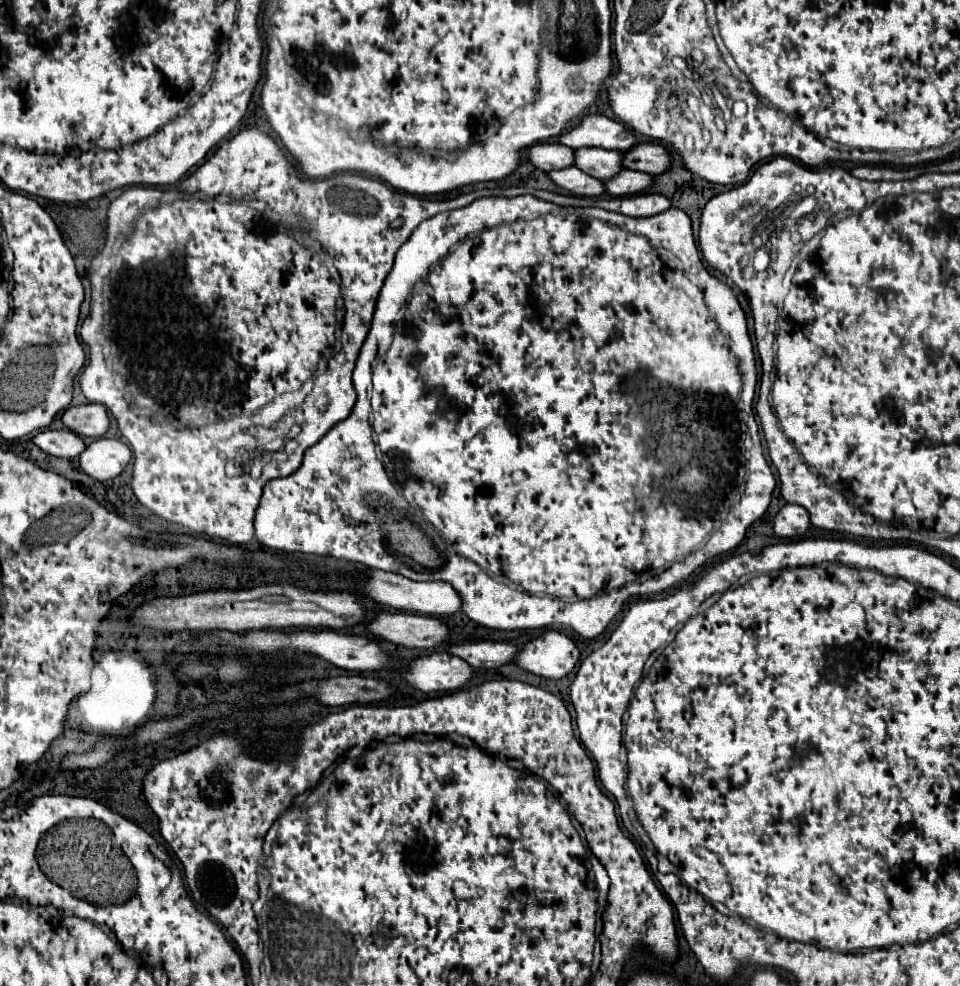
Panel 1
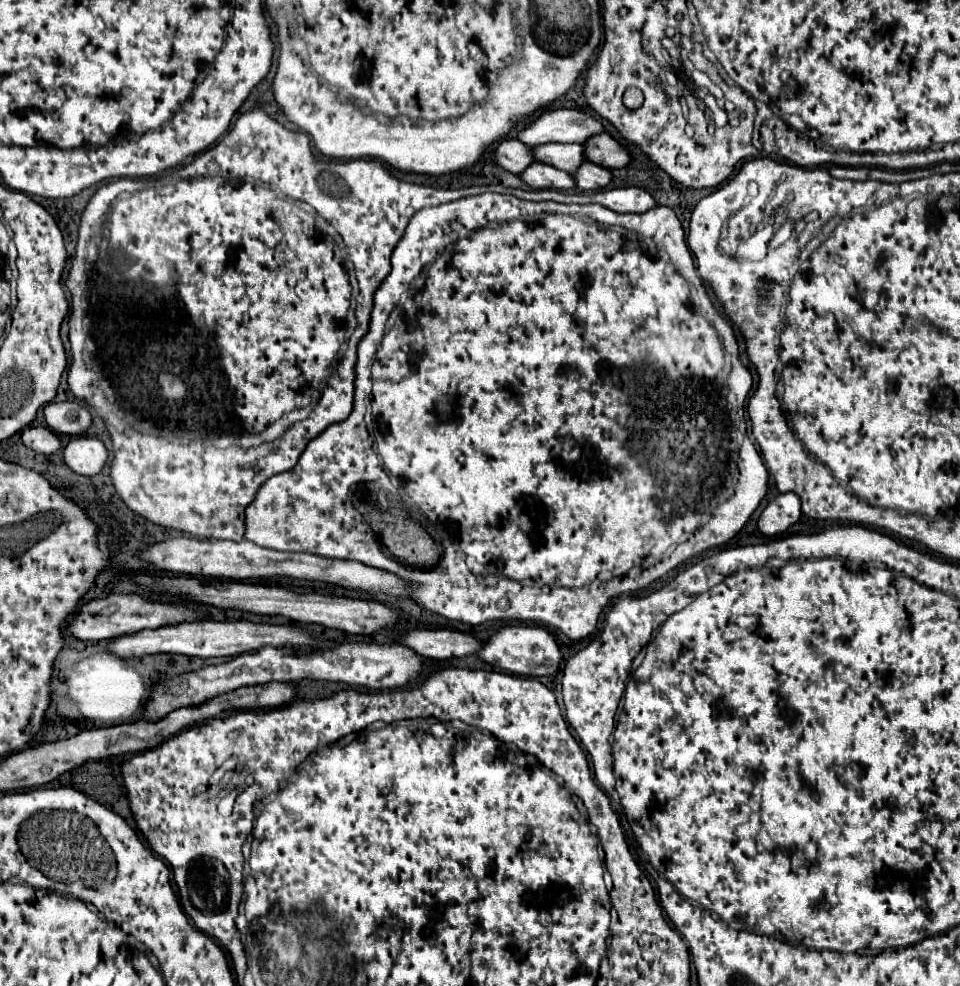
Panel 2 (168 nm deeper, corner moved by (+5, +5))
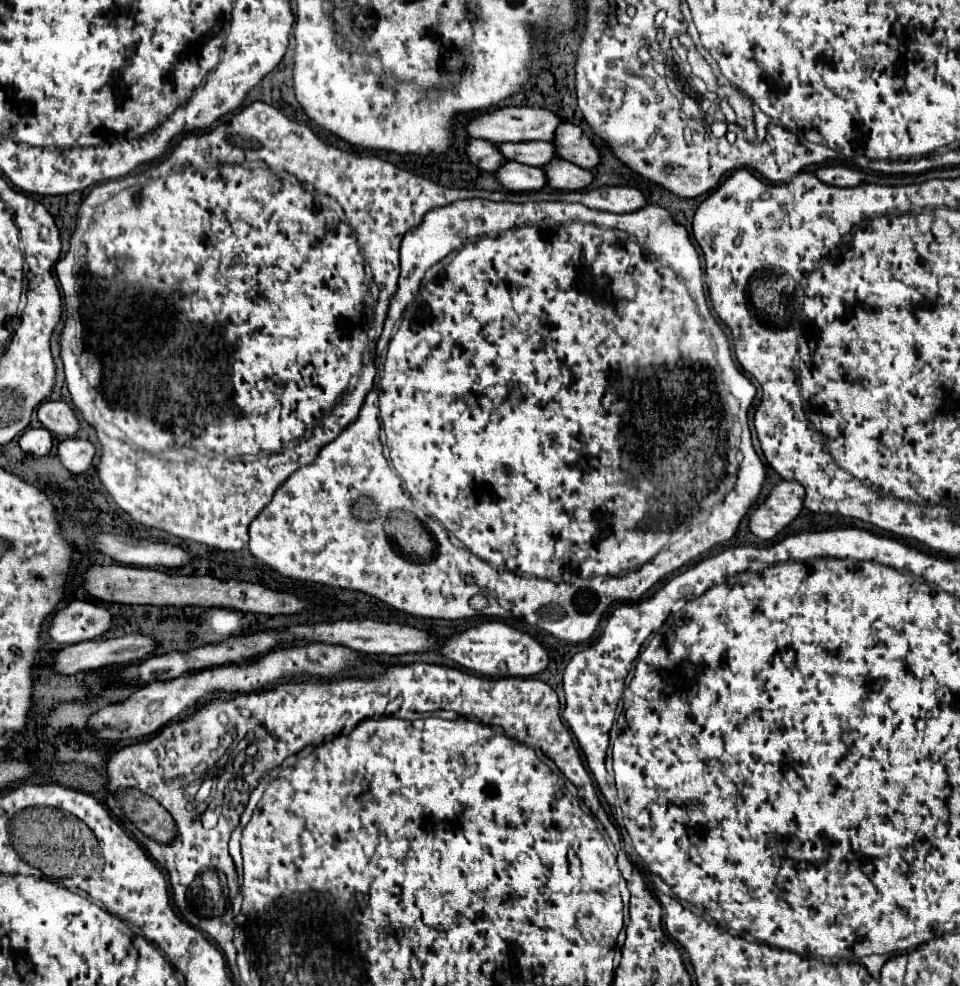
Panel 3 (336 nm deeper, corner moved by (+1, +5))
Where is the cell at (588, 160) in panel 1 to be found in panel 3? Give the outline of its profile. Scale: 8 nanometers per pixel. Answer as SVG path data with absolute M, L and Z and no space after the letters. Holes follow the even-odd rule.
M518 142L518 144L498 144L500 152L514 162L522 162L528 166L546 166L556 158L556 144L552 142ZM528 160L528 162L526 162Z

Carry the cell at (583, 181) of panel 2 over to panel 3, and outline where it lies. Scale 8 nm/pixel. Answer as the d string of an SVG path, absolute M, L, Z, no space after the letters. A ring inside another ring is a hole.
M552 160L546 168L544 168L546 176L548 176L548 186L556 188L556 190L584 190L592 184L594 174L590 170L584 170L568 160Z

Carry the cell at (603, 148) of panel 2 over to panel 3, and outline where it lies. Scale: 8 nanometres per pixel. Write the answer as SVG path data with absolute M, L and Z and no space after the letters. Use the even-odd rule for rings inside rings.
M564 122L556 130L554 144L558 146L558 156L564 160L570 160L582 168L596 168L600 164L600 150L594 146L594 142L576 126L570 122Z

